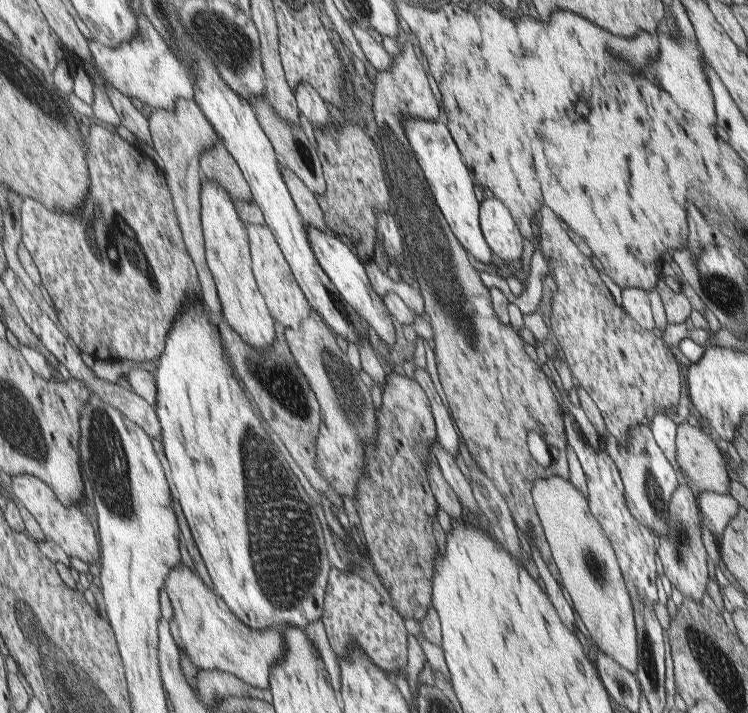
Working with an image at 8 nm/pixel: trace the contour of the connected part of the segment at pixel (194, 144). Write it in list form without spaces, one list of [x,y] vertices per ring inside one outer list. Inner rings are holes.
[[[179,98],[175,110],[152,109],[148,118],[152,132],[151,145],[156,150],[163,162],[165,178],[173,192],[173,202],[176,203],[177,214],[180,216],[181,230],[184,231],[185,242],[188,244],[189,254],[196,263],[200,272],[202,284],[201,298],[217,320],[225,319],[222,302],[218,293],[215,277],[207,262],[207,248],[205,248],[205,234],[203,230],[203,206],[201,206],[201,194],[203,194],[203,181],[201,180],[201,168],[199,158],[204,151],[215,145],[216,135],[213,124],[209,122],[205,113],[199,108],[197,101],[192,98]]]

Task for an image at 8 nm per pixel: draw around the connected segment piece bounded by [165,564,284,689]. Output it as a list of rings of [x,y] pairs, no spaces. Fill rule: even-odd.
[[[182,564],[173,569],[168,577],[166,592],[173,606],[173,618],[170,620],[172,634],[175,642],[179,645],[183,654],[191,658],[200,670],[221,670],[228,672],[241,679],[245,684],[254,688],[268,689],[268,672],[272,664],[283,658],[283,638],[279,636],[280,628],[265,629],[263,632],[253,632],[245,626],[245,622],[229,608],[229,604],[215,592],[214,588],[209,588],[198,572],[192,572],[187,566]]]

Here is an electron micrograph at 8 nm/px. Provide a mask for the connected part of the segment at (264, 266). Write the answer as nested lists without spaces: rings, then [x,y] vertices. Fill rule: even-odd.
[[[265,224],[247,226],[246,236],[248,238],[252,274],[269,314],[280,328],[297,330],[299,324],[307,318],[311,308],[295,278],[293,278],[293,274],[289,270],[289,264],[287,264],[281,250],[279,250],[275,238],[273,238]]]

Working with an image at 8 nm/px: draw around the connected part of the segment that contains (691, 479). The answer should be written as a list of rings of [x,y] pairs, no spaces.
[[[687,421],[676,426],[675,460],[683,474],[680,479],[692,489],[694,495],[701,494],[701,492],[728,494],[730,480],[725,470],[725,459],[709,437],[699,427],[690,426]]]

